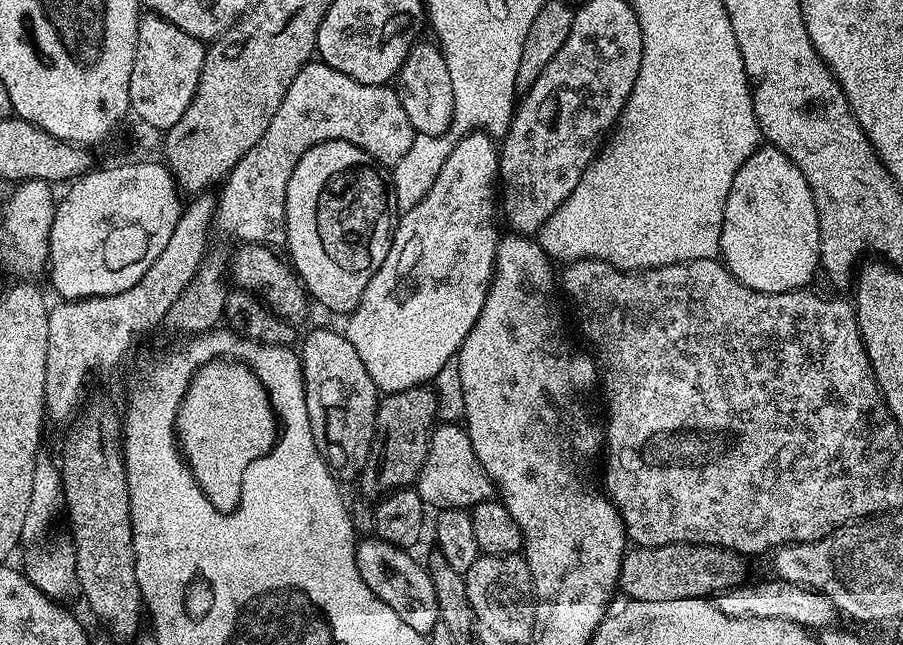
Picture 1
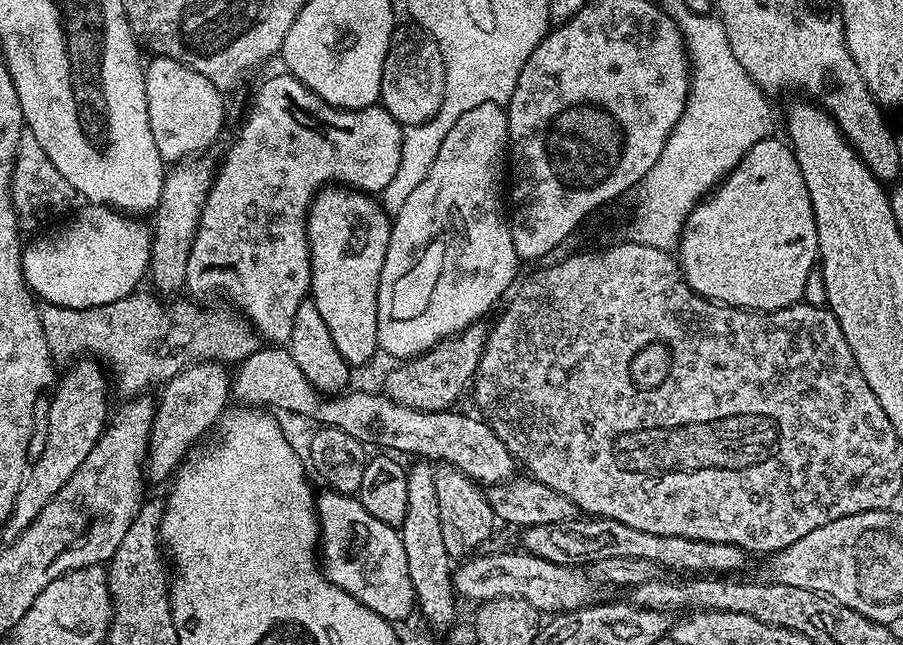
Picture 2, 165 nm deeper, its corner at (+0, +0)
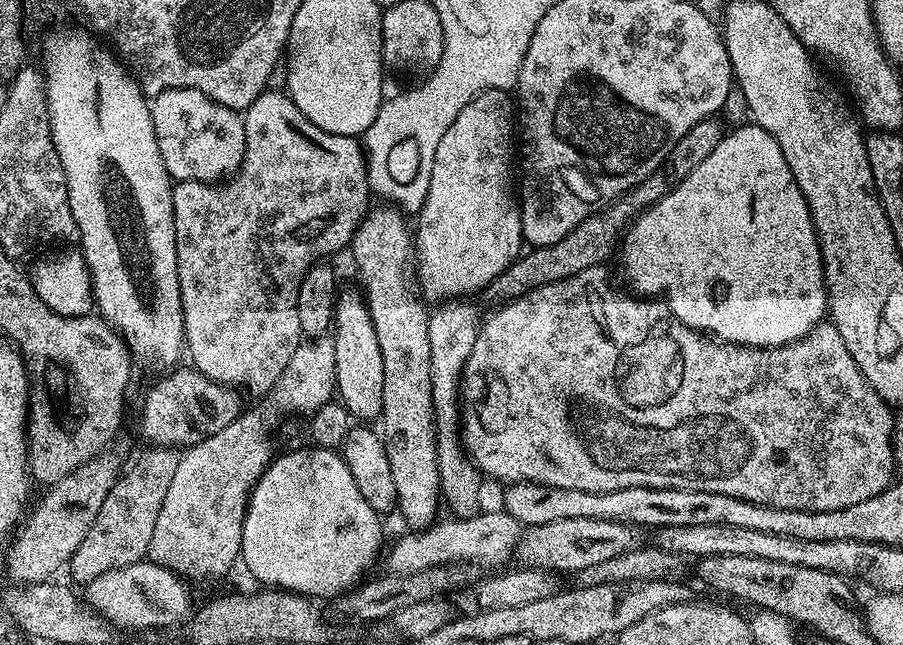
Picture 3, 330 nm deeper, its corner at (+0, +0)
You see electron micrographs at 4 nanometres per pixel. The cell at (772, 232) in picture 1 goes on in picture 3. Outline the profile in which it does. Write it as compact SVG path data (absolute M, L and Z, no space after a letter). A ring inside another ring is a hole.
M754 122L741 123L733 132L732 129L725 131L718 146L710 150L710 158L705 158L696 169L690 170L683 182L673 186L657 204L644 209L628 225L618 248L618 256L619 252L620 260L624 263L624 272L632 283L633 293L643 294L648 298L663 297L672 307L674 315L686 326L726 344L741 344L747 348L777 348L802 339L825 319L828 312L828 288L824 284L820 240L816 236L808 203L798 182L794 182L794 174L790 174L790 166L786 166L786 158L782 158L782 150L778 150L778 142L774 142L774 138L770 138L770 134L766 134L766 130L762 130Z

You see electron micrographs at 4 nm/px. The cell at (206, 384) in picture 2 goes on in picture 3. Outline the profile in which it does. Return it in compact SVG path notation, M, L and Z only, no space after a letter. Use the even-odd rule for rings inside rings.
M148 446L145 449L145 452L137 454L136 461L129 468L127 465L121 471L102 502L102 510L98 510L98 518L94 518L94 526L90 526L86 538L82 538L82 546L74 550L70 569L80 586L87 586L94 578L106 574L106 570L136 564L148 553L158 511L169 489L170 478L174 478L174 470L178 470L181 453L163 446Z

